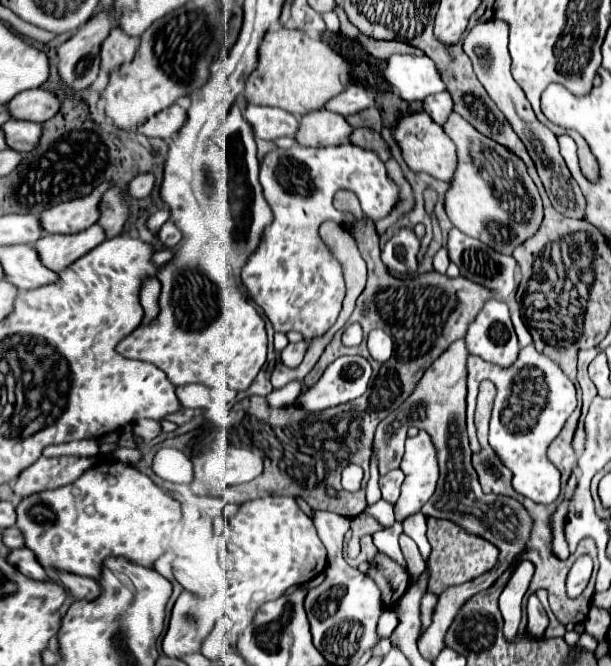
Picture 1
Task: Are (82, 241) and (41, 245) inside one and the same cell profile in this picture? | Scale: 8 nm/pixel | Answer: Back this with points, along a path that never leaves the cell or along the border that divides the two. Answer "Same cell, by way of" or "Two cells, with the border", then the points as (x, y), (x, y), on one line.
Same cell, by way of (62, 250)

